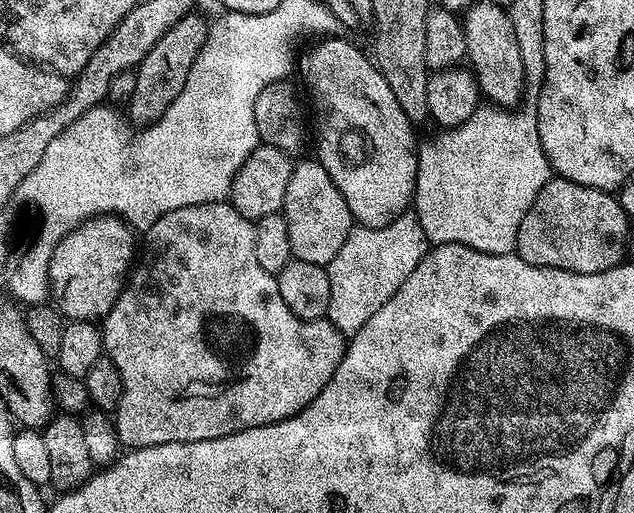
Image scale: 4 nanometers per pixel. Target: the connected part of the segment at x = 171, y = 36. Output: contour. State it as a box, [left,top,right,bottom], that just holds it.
[126,16,209,123]

